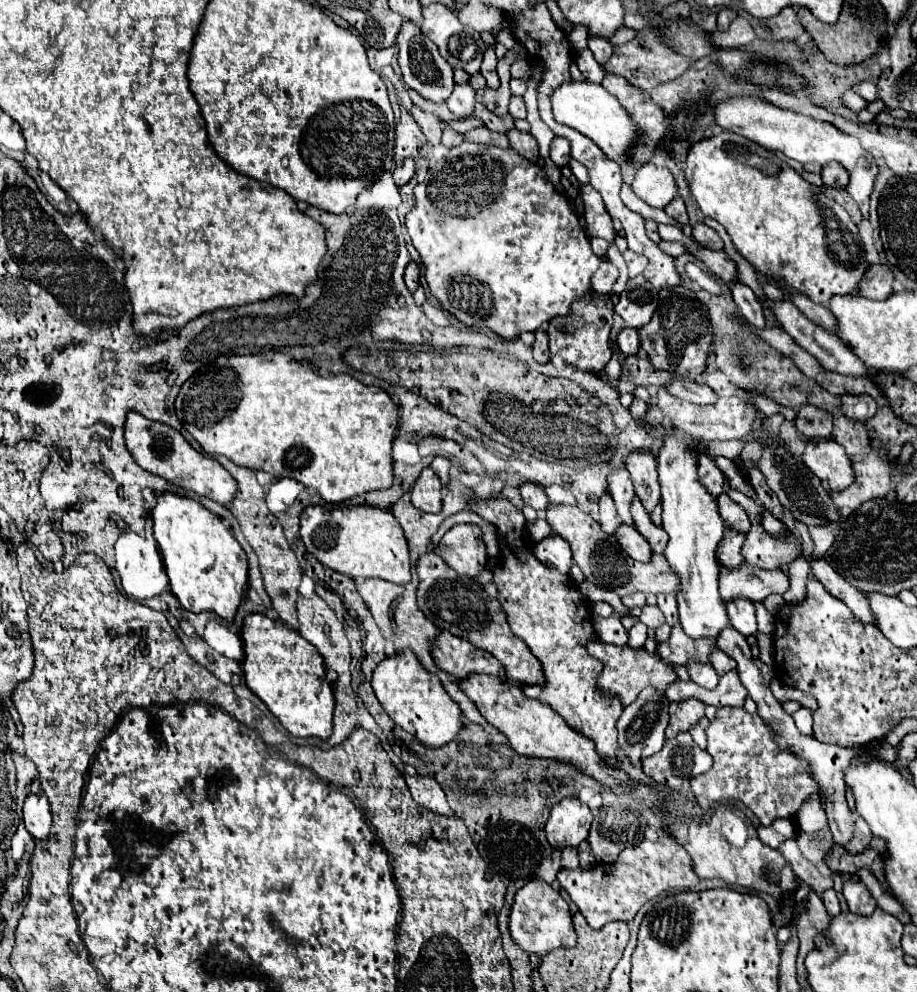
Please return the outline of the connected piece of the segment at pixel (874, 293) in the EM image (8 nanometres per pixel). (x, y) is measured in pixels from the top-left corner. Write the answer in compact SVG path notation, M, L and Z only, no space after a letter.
M868 265L858 283L858 295L866 299L886 299L892 293L894 275L886 265Z

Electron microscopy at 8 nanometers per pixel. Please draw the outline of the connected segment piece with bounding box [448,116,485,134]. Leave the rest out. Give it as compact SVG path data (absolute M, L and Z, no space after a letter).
M469 116L461 121L452 121L448 126L458 133L465 134L474 128L483 127L485 125L484 122L480 121L477 117Z

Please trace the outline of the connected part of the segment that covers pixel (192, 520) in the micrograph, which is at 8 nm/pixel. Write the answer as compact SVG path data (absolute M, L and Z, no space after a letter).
M164 493L152 511L154 539L162 551L172 593L186 611L212 611L226 621L234 621L248 585L248 559L240 543L202 503Z

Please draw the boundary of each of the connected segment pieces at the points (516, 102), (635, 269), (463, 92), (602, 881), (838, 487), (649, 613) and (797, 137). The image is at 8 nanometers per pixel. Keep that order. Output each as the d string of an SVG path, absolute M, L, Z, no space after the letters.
M512 95L512 99L510 99L510 115L514 119L524 119L526 117L526 105L524 105L522 97Z
M626 249L622 253L622 257L626 261L626 267L628 267L628 275L630 277L636 277L636 275L640 275L644 271L644 267L646 267L646 257L644 255L638 255L638 253Z
M456 83L454 85L454 91L452 95L448 97L446 105L448 109L458 115L458 117L466 117L472 113L472 107L474 107L474 89L470 83Z
M662 835L658 841L644 839L640 845L620 851L614 863L596 863L590 869L560 869L560 885L570 893L570 899L578 905L592 929L600 929L610 921L630 921L652 897L668 889L692 889L698 885L698 877L690 867L686 849L670 835Z
M832 439L826 441L810 441L802 455L808 469L824 481L830 491L844 491L854 483L852 461L846 451L838 447Z
M644 605L644 607L642 607L642 613L638 615L638 619L640 619L646 627L650 627L650 629L656 629L656 627L660 627L660 625L666 623L666 621L664 621L664 613L662 613L656 605Z
M730 97L726 101L718 101L714 105L714 119L724 131L732 131L740 137L756 141L758 145L774 151L782 151L786 157L800 161L800 163L822 163L840 161L850 171L850 185L848 191L852 199L860 205L864 217L868 217L868 201L876 179L876 165L868 151L862 149L856 137L842 133L832 123L818 121L808 115L800 115L788 109L780 109L760 97Z

